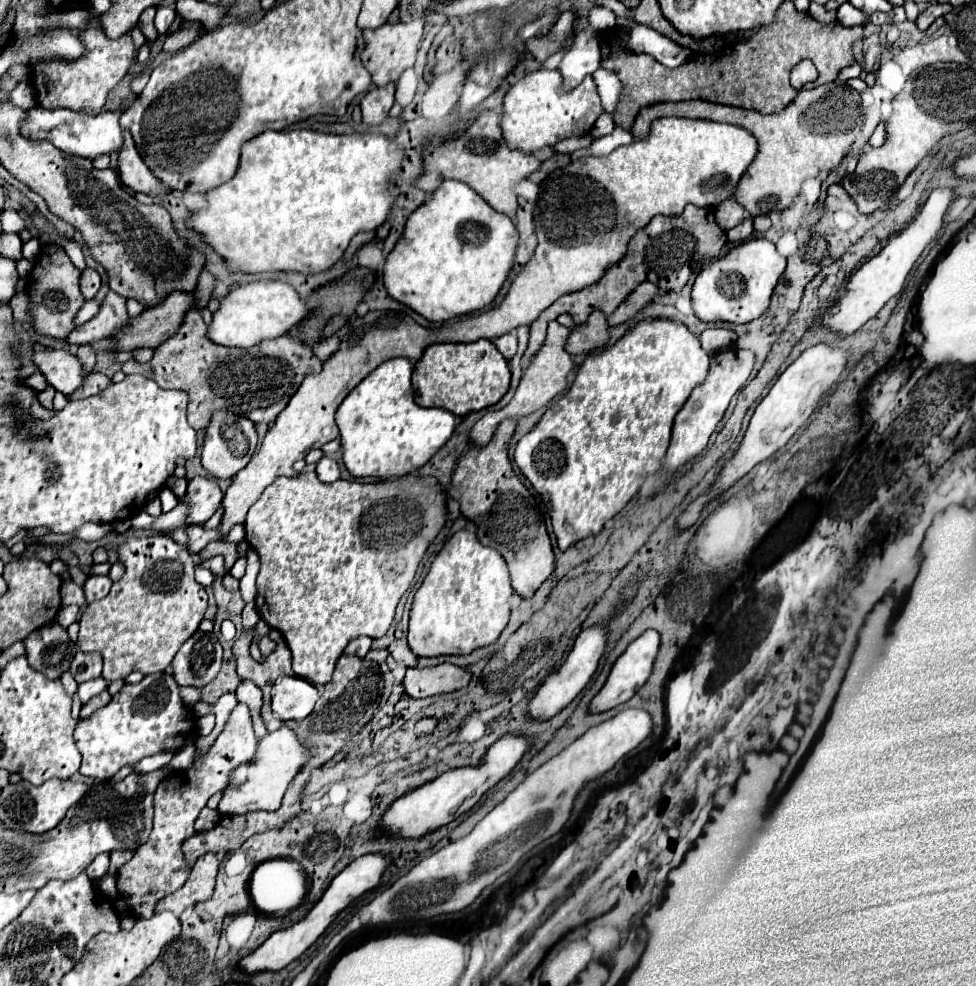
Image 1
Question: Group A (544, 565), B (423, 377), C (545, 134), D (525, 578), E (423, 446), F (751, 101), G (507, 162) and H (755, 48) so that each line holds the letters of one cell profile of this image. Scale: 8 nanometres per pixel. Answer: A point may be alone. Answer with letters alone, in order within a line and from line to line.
A D
B
C
E
F H
G

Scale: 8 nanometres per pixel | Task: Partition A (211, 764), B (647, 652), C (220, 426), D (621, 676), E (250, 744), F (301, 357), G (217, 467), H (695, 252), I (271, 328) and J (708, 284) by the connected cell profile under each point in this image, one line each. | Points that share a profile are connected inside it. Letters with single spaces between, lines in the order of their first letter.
A E
B D
C G
F
H
I
J

